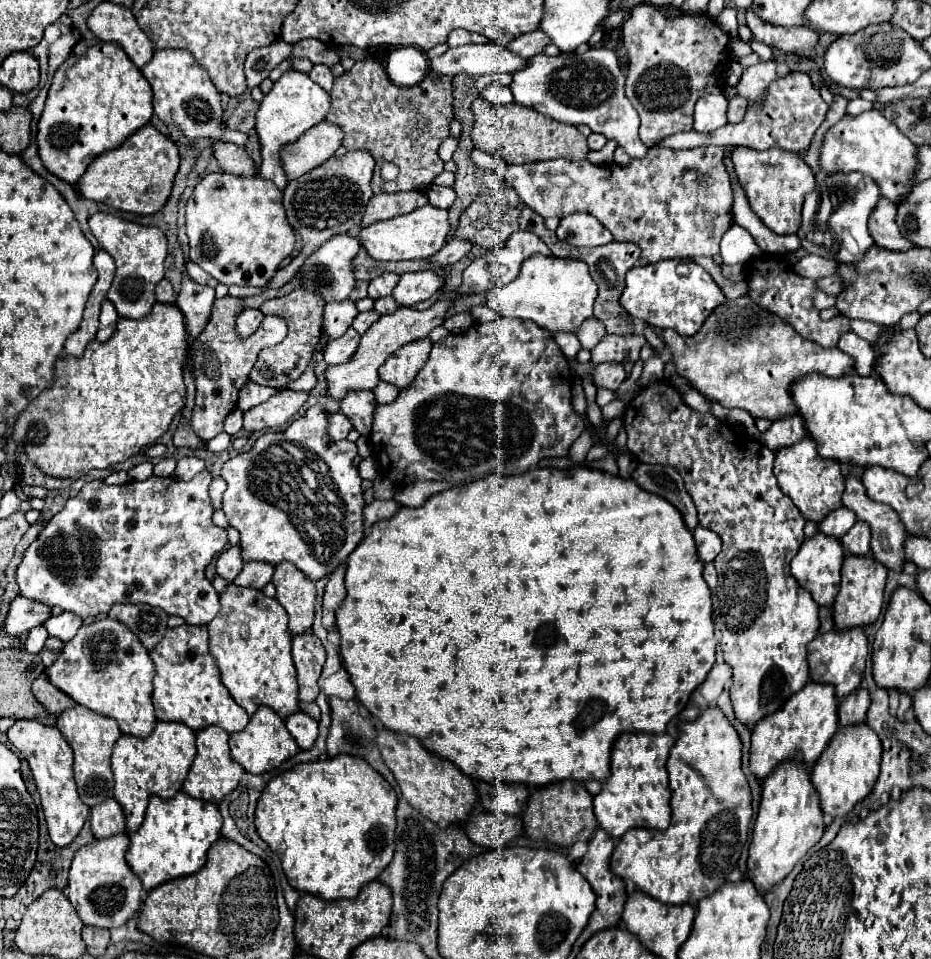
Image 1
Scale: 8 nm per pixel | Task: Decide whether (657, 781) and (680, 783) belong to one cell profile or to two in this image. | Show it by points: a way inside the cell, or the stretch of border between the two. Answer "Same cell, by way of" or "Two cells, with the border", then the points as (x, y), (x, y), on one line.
Two cells, with the border (630, 829), (646, 827), (647, 829), (667, 830), (667, 827), (671, 824), (671, 796), (666, 764), (674, 739)

